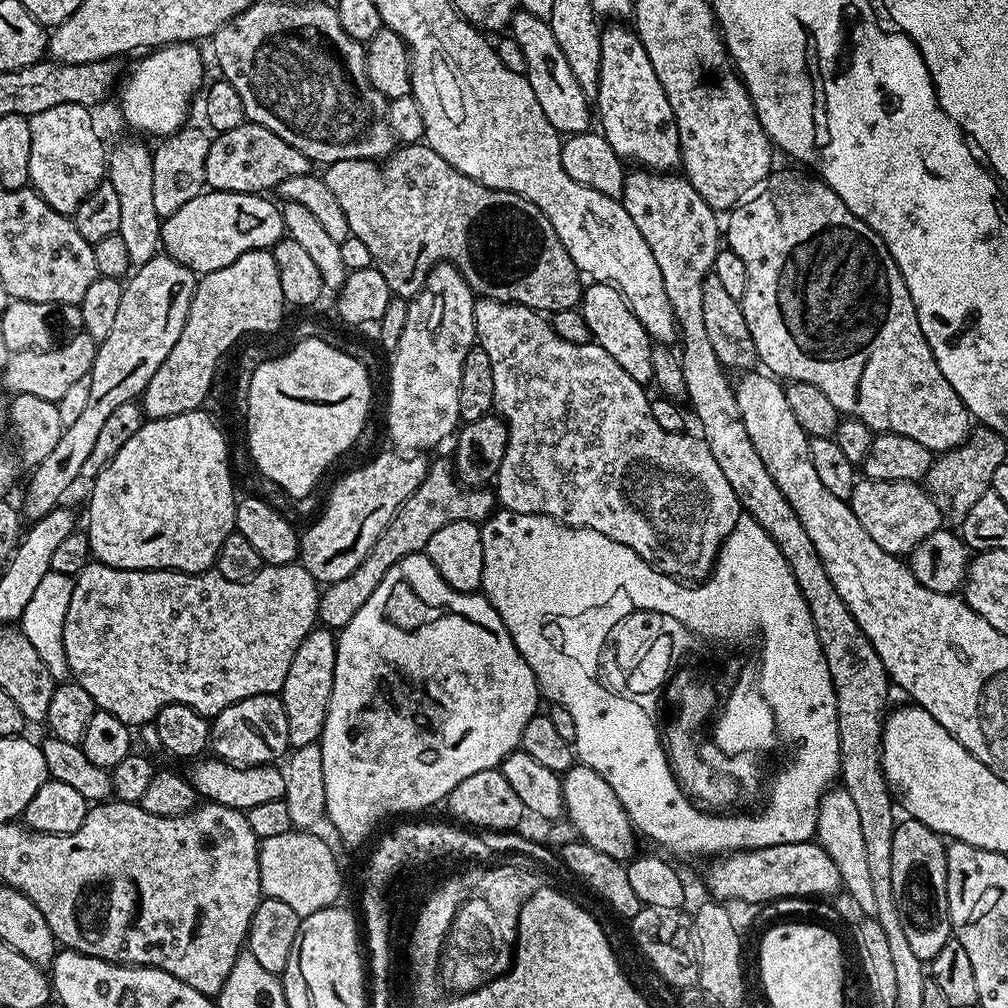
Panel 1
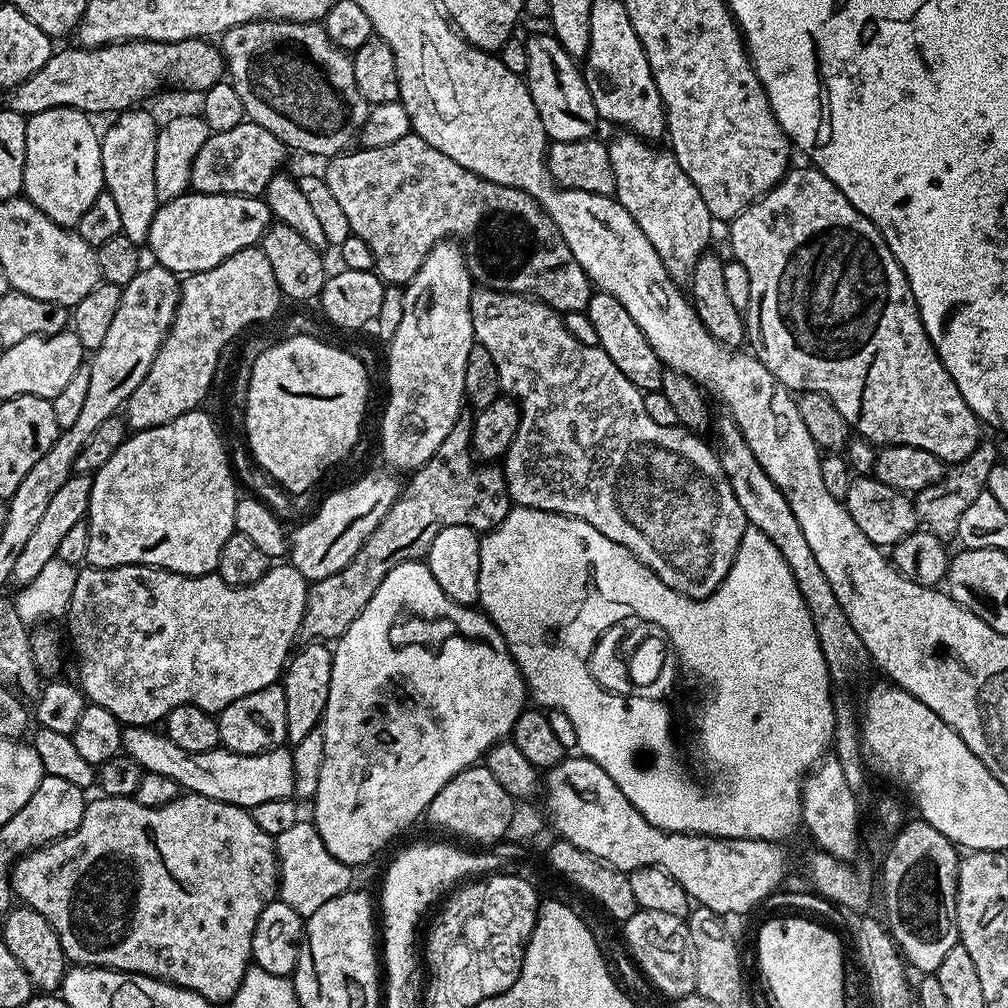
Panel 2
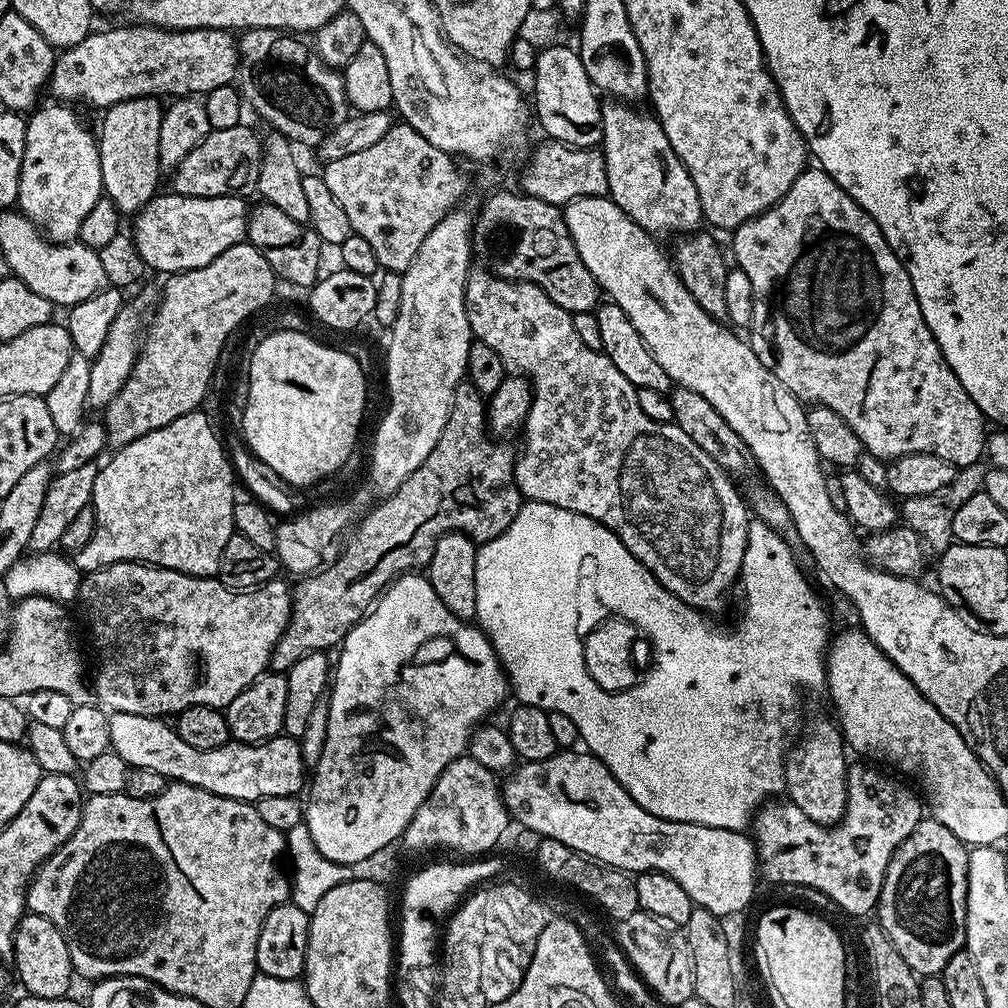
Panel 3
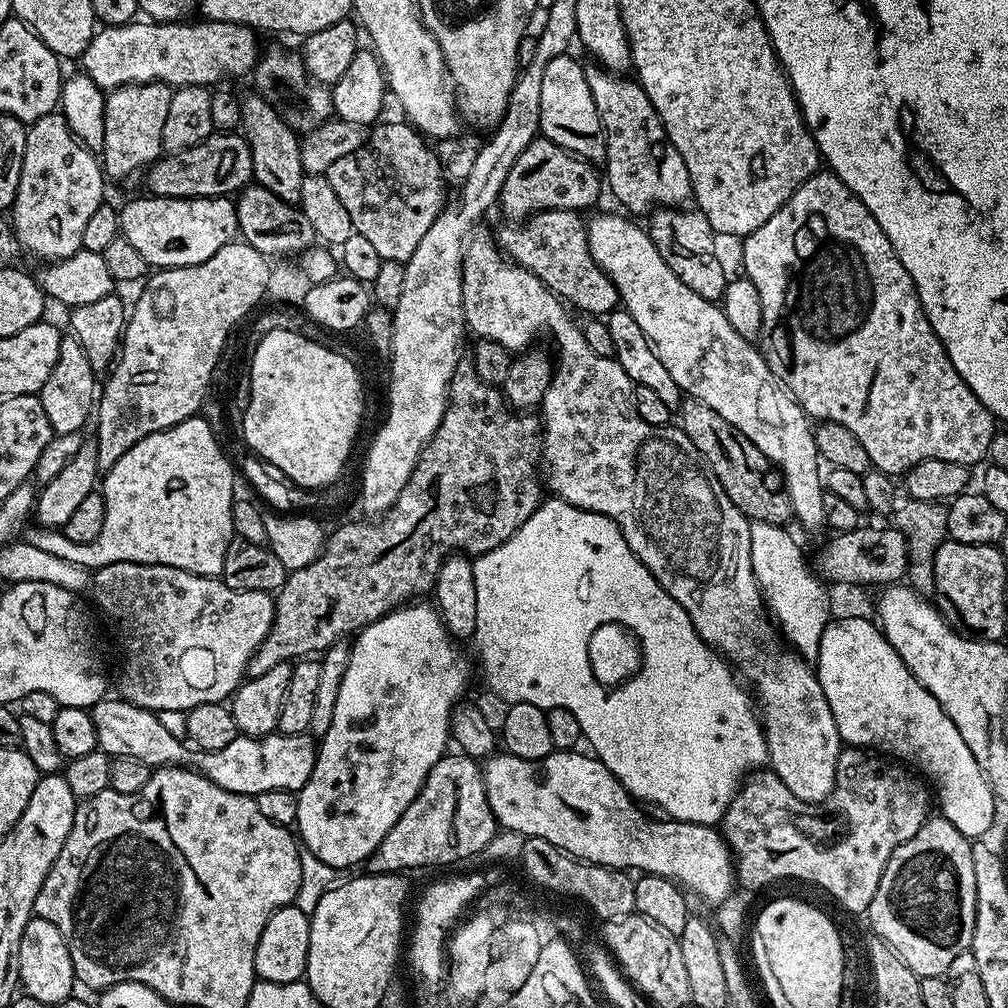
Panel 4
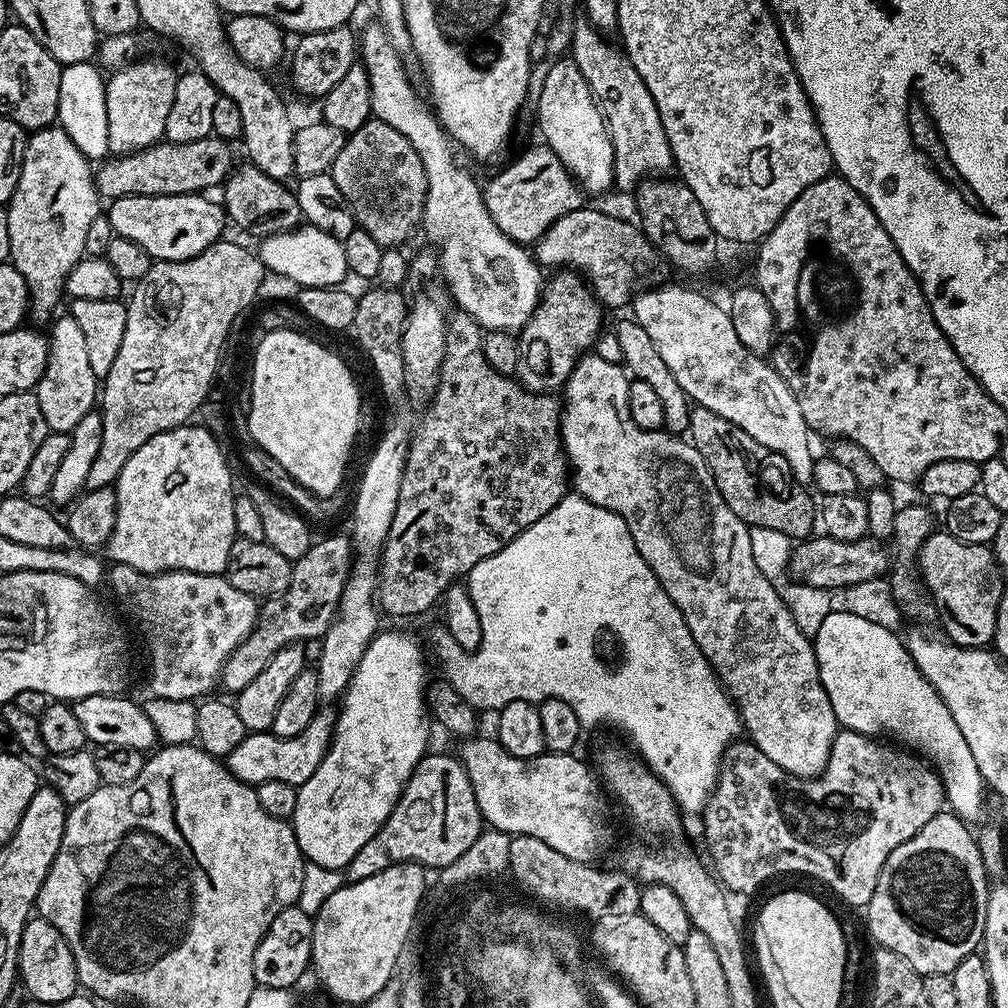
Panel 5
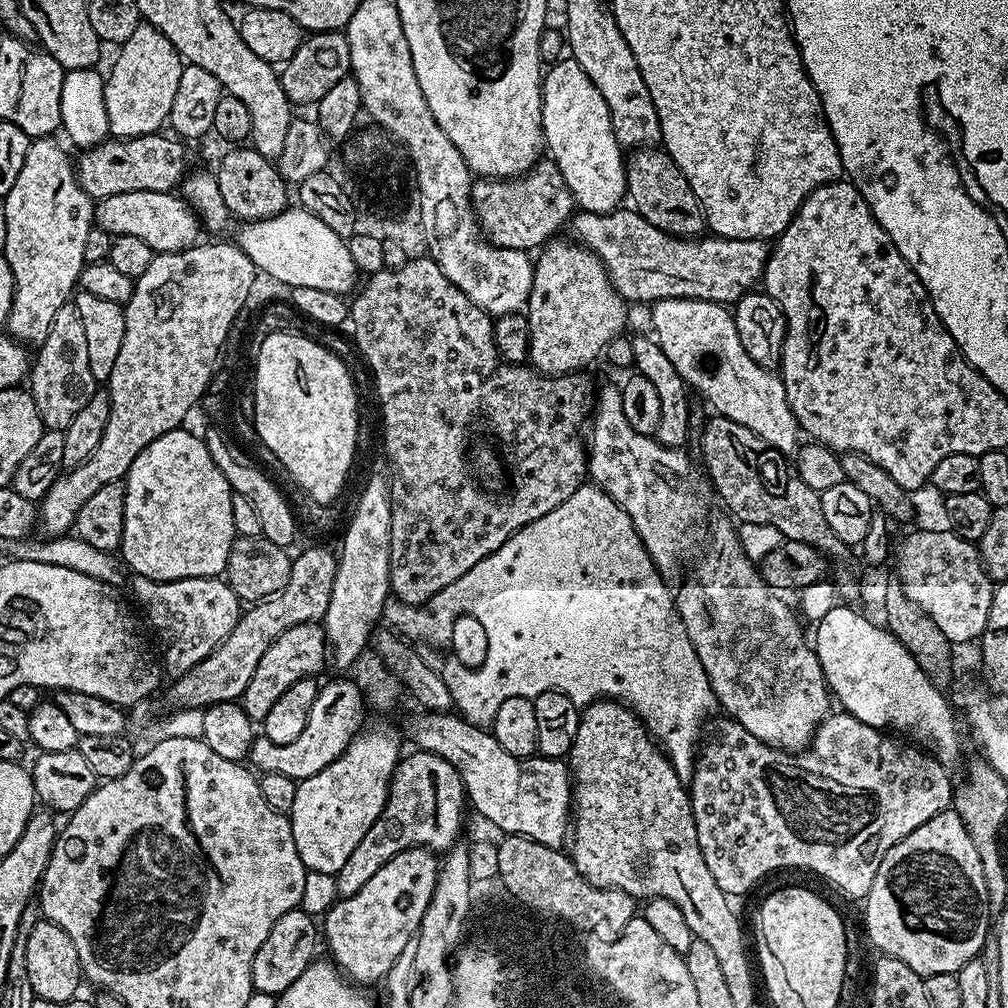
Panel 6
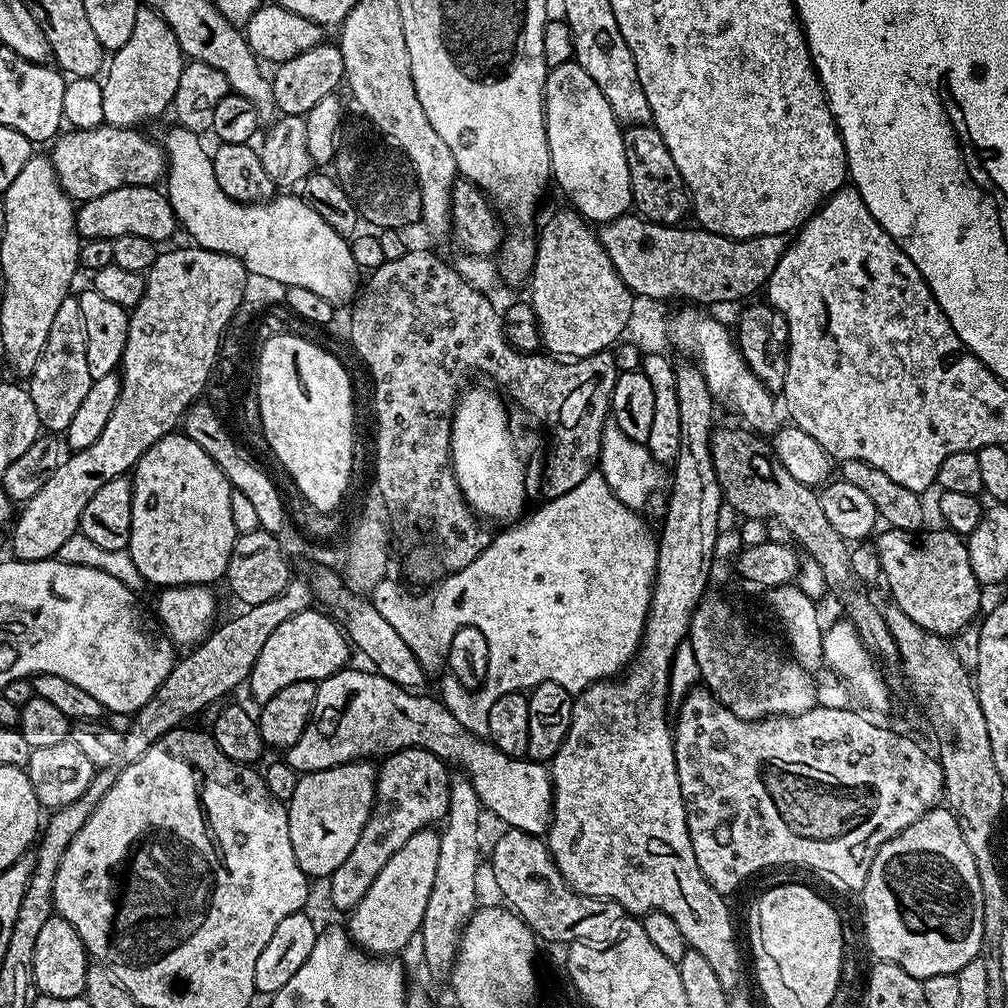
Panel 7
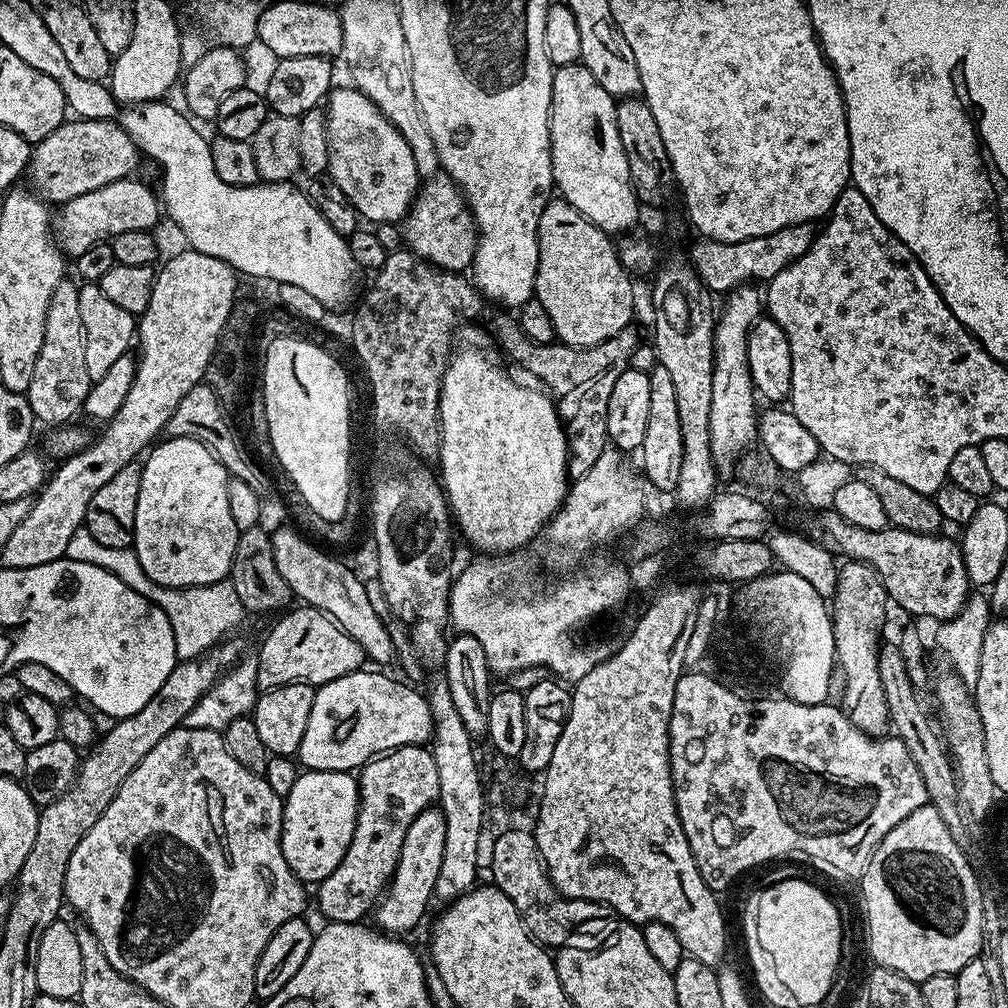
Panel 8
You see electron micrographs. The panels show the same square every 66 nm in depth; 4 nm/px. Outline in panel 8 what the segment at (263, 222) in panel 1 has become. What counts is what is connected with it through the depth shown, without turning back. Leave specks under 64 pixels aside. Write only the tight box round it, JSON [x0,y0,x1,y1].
[54,178,162,258]

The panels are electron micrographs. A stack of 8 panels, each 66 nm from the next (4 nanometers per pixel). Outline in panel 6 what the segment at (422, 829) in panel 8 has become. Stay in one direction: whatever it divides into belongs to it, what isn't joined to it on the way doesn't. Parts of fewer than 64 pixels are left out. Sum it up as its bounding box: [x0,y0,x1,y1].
[322,846,438,982]

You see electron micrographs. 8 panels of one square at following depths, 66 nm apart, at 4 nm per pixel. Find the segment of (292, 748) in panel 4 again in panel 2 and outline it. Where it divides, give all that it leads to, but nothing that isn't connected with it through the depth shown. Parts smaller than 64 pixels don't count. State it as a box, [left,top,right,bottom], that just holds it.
[122,726,294,810]

